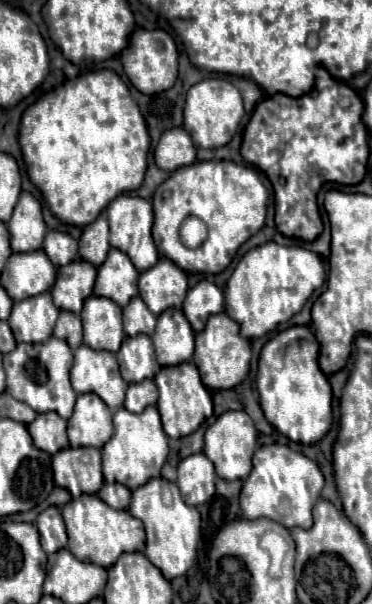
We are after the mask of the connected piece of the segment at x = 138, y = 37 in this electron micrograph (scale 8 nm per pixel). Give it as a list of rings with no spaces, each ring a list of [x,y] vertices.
[[[137,28],[129,38],[129,46],[121,52],[121,64],[127,78],[139,92],[143,94],[163,92],[171,88],[177,80],[177,46],[165,30]]]

